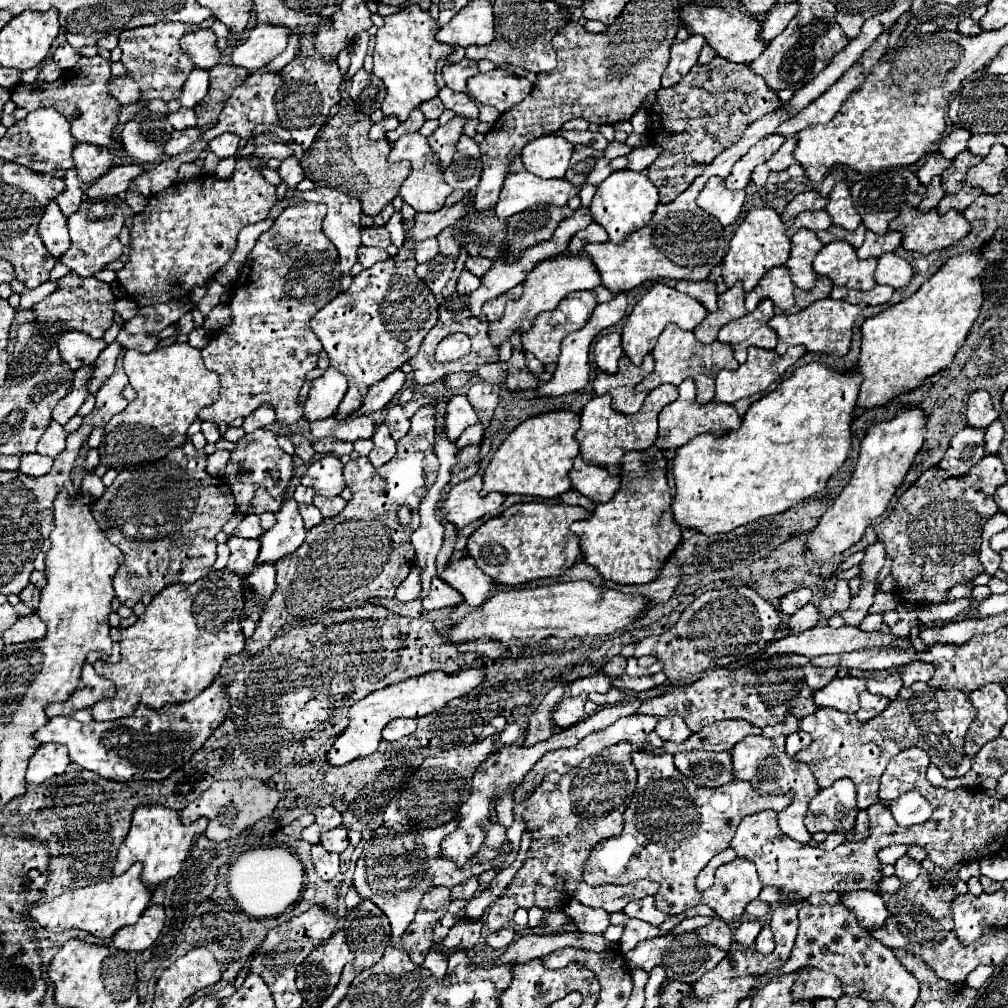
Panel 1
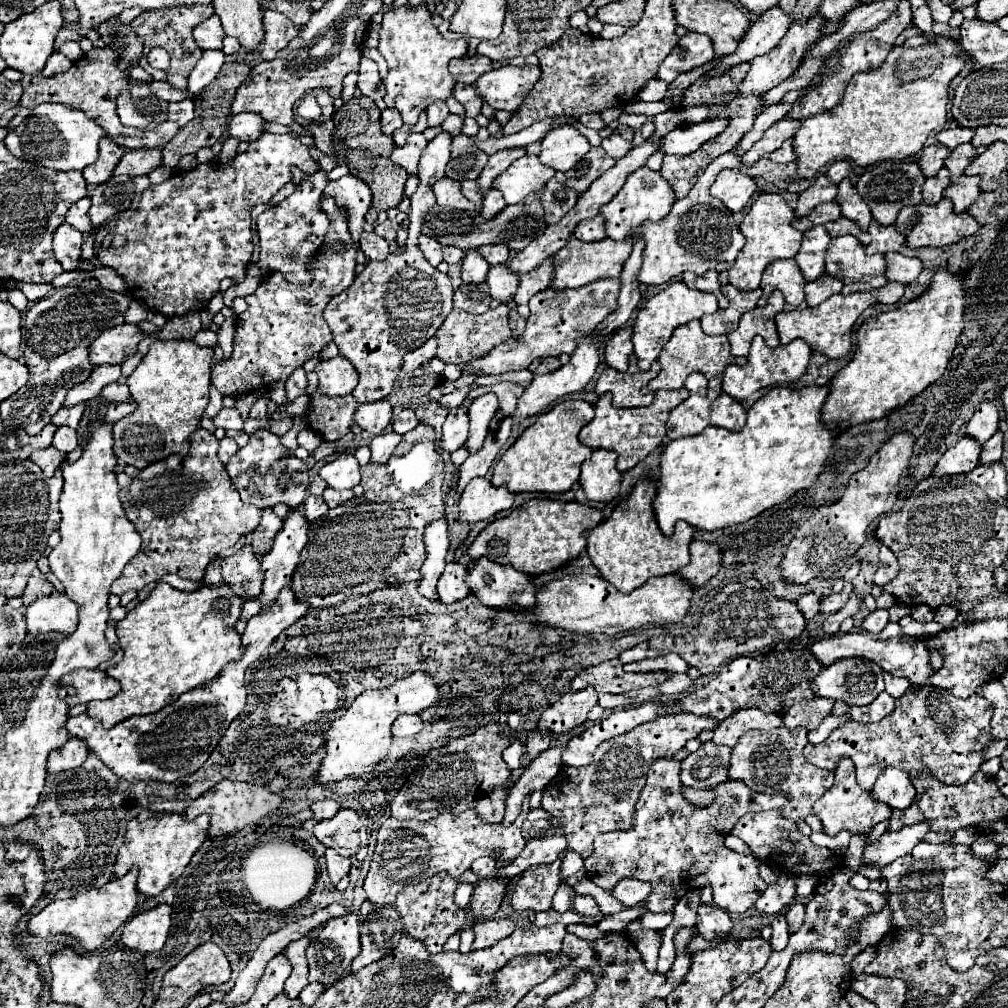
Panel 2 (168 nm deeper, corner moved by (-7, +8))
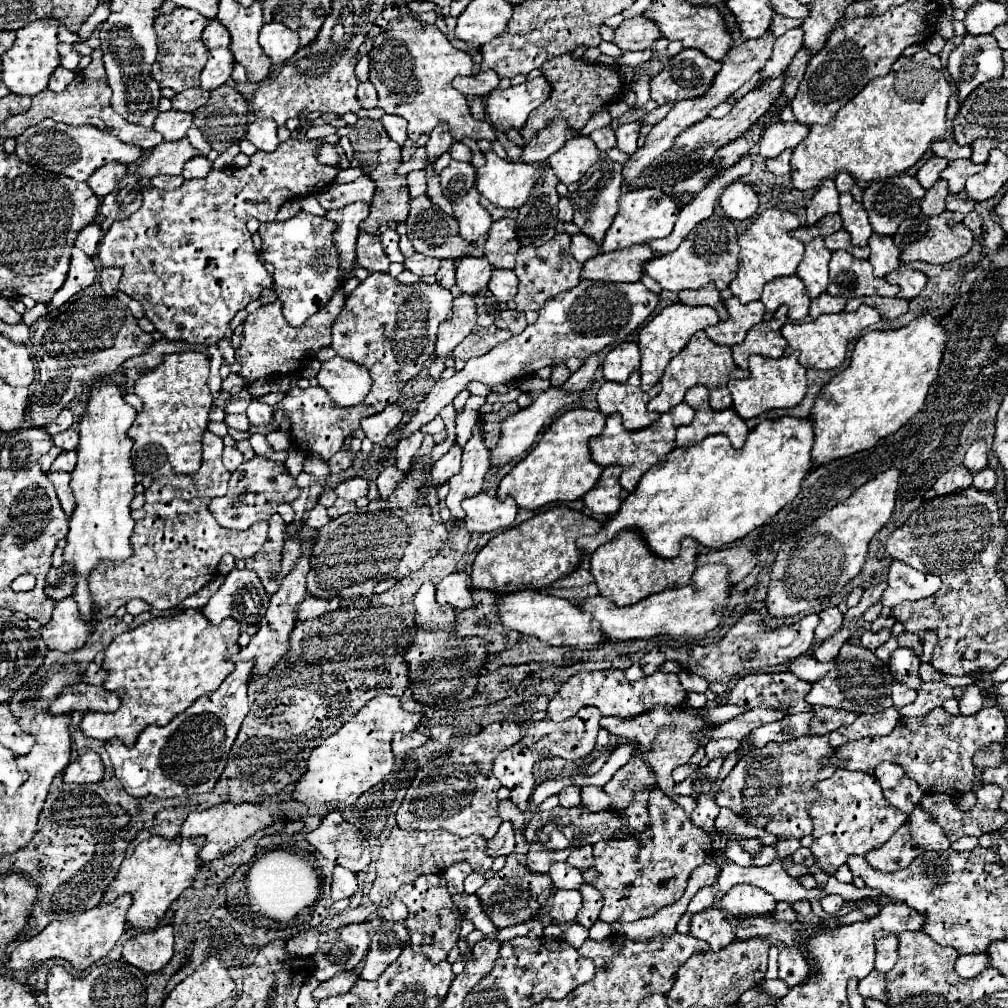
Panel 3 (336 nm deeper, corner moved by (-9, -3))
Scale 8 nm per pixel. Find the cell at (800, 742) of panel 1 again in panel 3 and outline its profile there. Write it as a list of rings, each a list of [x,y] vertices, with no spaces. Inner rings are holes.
[[[888,707],[874,715],[858,715],[852,725],[844,725],[844,727],[828,733],[828,739],[830,739],[828,743],[836,749],[836,747],[844,745],[846,741],[862,739],[868,735],[888,735],[896,727],[898,719],[900,719],[900,715],[894,707]]]

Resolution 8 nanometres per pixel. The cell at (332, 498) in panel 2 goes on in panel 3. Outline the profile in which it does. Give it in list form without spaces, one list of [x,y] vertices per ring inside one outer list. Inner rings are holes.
[[[336,499],[336,503],[328,509],[328,515],[332,517],[332,519],[336,519],[336,517],[340,517],[340,515],[344,515],[344,513],[348,513],[348,511],[352,511],[352,509],[356,509],[356,505],[352,503],[352,501],[344,501],[344,499]]]

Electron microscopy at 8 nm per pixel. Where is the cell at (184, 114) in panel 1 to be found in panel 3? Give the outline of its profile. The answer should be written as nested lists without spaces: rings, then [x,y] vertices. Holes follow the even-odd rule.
[[[166,111],[156,117],[154,131],[162,133],[164,141],[180,141],[186,137],[186,131],[192,125],[192,113],[180,111]]]

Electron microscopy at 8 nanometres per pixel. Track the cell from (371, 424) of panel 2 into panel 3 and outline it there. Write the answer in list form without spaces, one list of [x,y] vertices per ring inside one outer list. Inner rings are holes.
[[[390,405],[382,413],[366,417],[362,421],[362,431],[372,443],[382,445],[388,439],[388,435],[400,425],[400,421],[402,421],[402,411],[396,405]]]

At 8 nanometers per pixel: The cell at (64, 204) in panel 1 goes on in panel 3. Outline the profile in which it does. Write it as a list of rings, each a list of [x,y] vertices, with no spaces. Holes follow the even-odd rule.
[[[94,221],[92,225],[86,225],[84,229],[80,229],[80,233],[78,233],[74,245],[76,245],[78,249],[82,249],[86,255],[94,257],[96,251],[98,251],[96,245],[98,245],[100,237],[102,237],[102,233],[100,233],[100,225]]]

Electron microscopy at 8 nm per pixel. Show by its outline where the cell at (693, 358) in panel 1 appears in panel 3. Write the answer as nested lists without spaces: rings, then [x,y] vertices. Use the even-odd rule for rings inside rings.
[[[696,331],[692,335],[692,339],[688,341],[688,345],[676,355],[672,357],[672,361],[666,365],[666,371],[662,375],[662,391],[658,393],[656,399],[652,399],[648,403],[648,411],[656,411],[656,413],[664,413],[668,409],[672,409],[674,405],[684,401],[684,393],[694,387],[694,385],[706,385],[710,391],[710,407],[714,411],[722,411],[728,409],[732,405],[732,397],[728,391],[728,381],[730,379],[746,379],[750,373],[744,369],[738,369],[732,361],[732,351],[730,347],[720,347],[714,341],[710,341],[706,337],[704,331]]]

